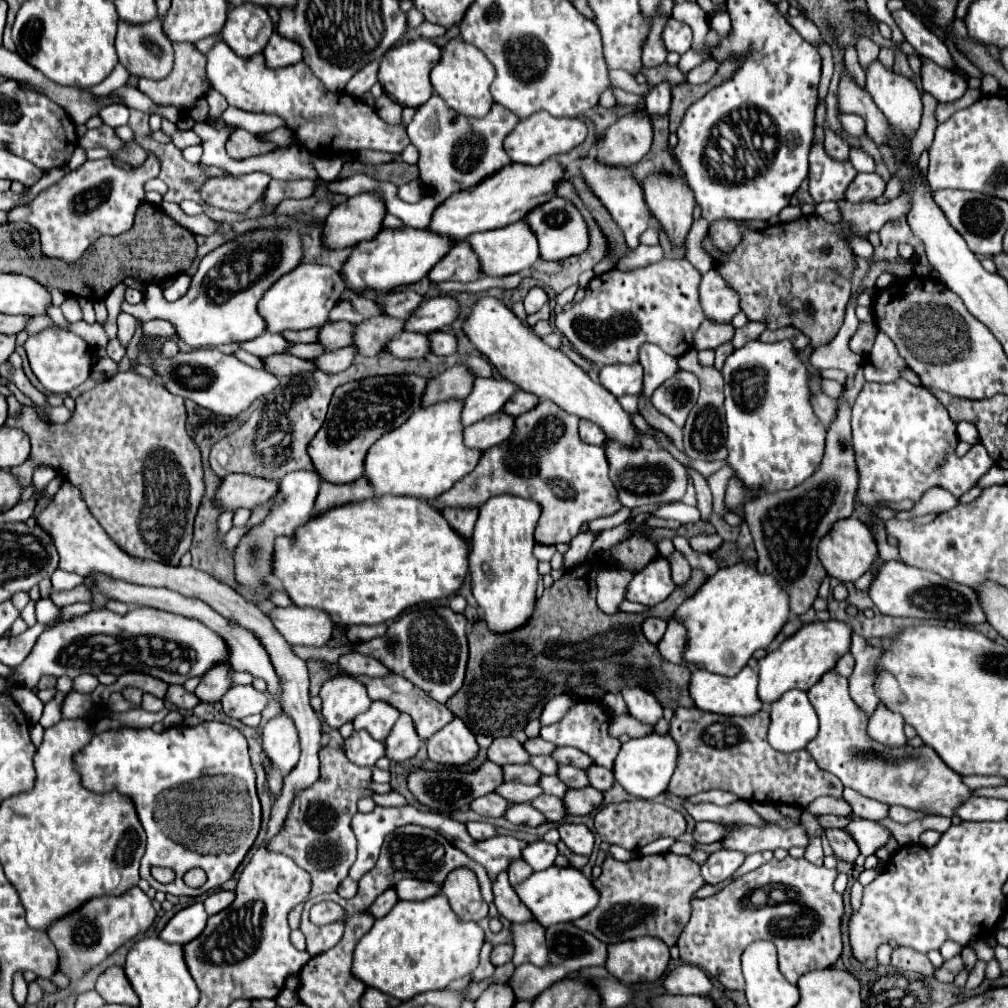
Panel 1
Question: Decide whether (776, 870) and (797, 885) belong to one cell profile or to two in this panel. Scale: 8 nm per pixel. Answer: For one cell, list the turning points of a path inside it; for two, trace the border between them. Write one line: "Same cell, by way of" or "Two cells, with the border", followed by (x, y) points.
Same cell, by way of (787, 878)

